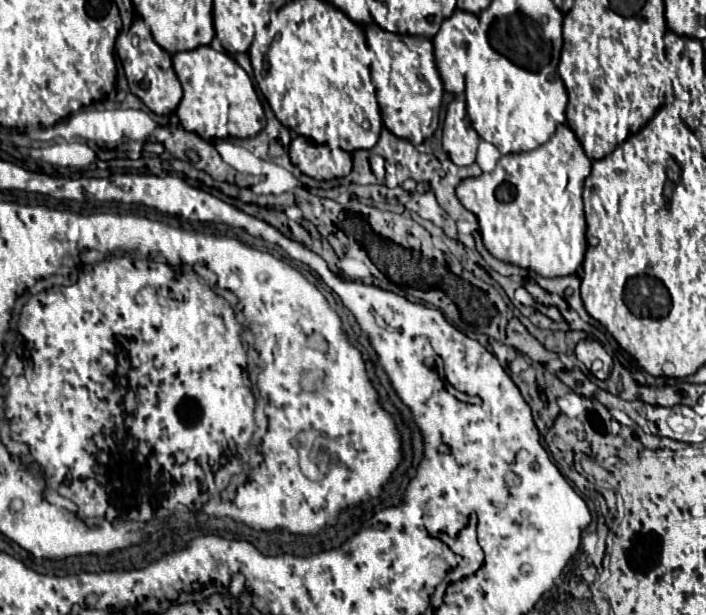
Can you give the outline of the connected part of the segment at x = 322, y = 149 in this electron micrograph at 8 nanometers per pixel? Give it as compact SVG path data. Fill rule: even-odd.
M296 137L290 143L290 161L304 175L330 181L346 177L352 171L352 155L342 149L330 149L328 145L316 145L306 137Z

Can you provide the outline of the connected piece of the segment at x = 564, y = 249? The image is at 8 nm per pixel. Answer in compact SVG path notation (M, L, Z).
M560 125L556 133L538 149L528 153L512 153L498 159L492 173L482 173L478 177L462 179L456 187L458 201L476 215L484 247L500 261L530 269L542 277L564 277L574 275L586 253L586 221L582 205L582 185L590 175L592 161L586 157L582 145L568 125Z

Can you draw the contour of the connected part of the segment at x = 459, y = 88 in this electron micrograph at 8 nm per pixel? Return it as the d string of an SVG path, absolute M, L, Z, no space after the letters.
M456 9L453 15L443 21L436 37L434 37L434 59L436 59L436 69L440 73L440 79L444 83L444 89L448 93L463 93L466 96L466 73L470 69L470 59L468 59L468 45L478 37L480 29L480 15L474 15Z

